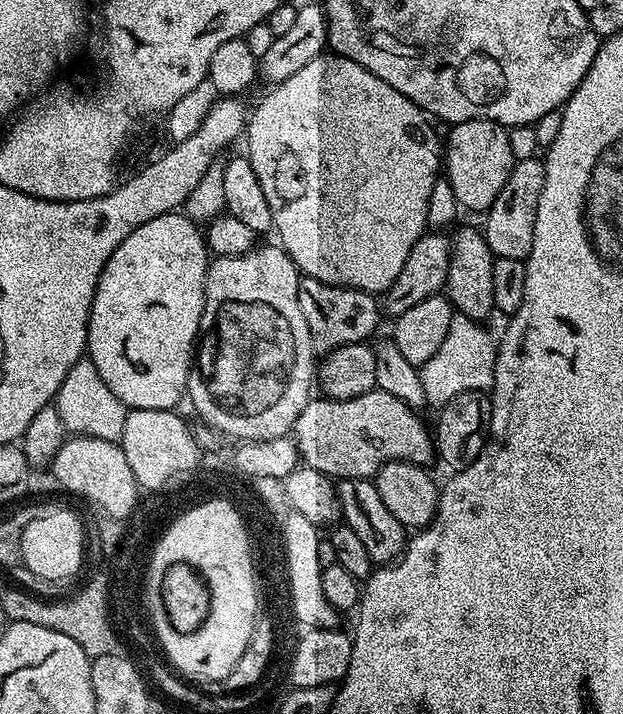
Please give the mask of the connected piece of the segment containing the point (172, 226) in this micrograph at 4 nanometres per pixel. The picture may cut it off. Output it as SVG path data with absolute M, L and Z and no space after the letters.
M179 211L167 212L158 218L150 218L150 222L142 222L142 226L138 226L138 230L134 230L134 234L130 234L130 238L126 238L122 242L122 246L118 246L118 250L114 250L114 254L110 254L110 258L104 267L104 273L100 276L94 294L94 302L92 303L92 313L88 319L86 356L87 359L94 362L98 374L102 374L102 382L106 382L106 386L110 386L110 390L129 410L133 408L141 408L142 410L162 410L166 408L172 410L177 407L176 403L180 399L182 401L185 399L188 373L192 370L194 349L200 335L200 319L204 313L204 287L206 286L206 274L210 263L209 247L201 230L199 232L196 228L199 227L189 220L187 215L181 214Z

